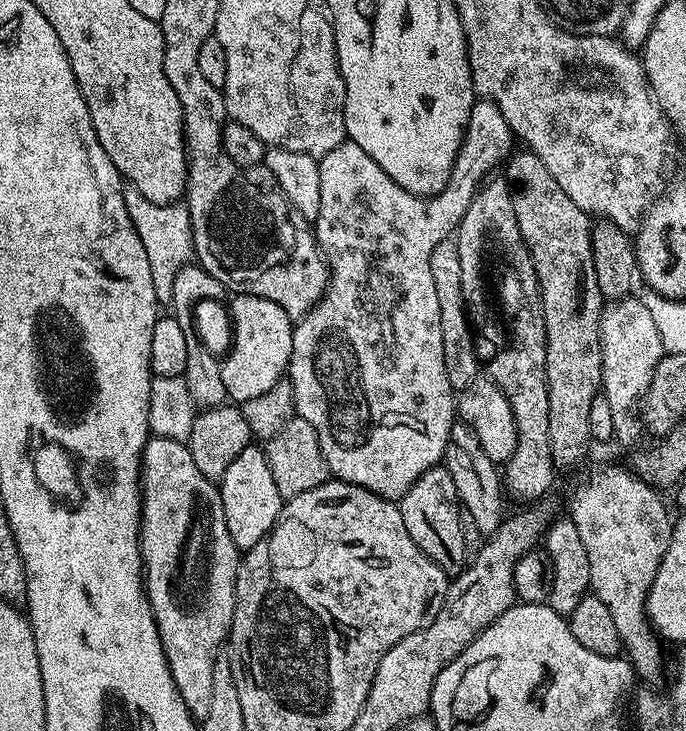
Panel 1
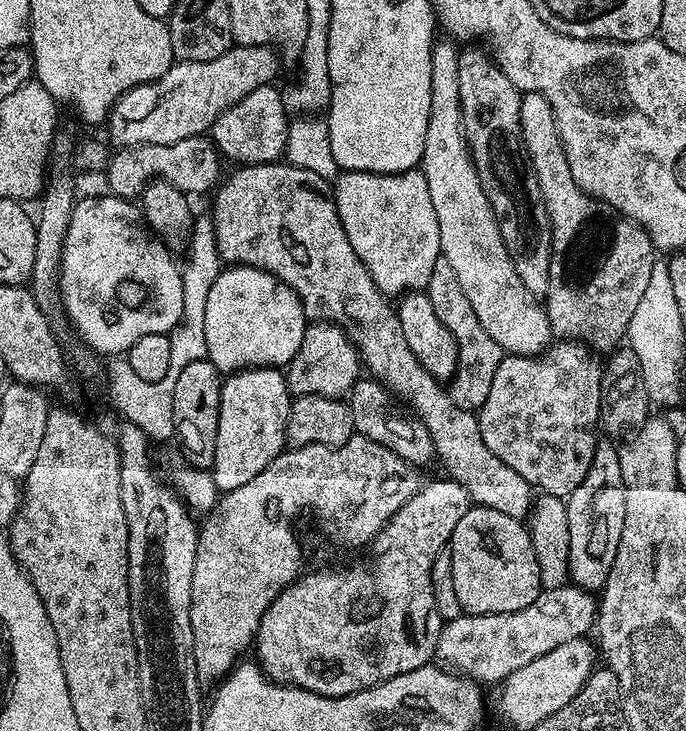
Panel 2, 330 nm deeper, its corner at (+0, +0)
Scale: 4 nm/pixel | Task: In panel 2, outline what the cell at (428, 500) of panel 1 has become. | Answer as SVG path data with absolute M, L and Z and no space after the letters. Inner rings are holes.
M361 378L352 386L351 392L346 397L346 403L350 414L354 418L354 429L359 435L370 438L386 450L394 450L398 458L413 466L425 466L436 460L434 442L430 442L430 434L426 426L415 418L410 418L407 411L399 412L396 408L388 405L389 397L379 380L375 378ZM385 396L385 397L384 397Z

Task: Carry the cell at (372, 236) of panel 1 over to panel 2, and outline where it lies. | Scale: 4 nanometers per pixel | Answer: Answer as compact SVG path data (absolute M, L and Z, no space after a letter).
M414 167L409 172L341 171L330 195L336 202L338 218L346 230L346 238L350 246L354 246L354 254L362 258L370 278L385 297L396 298L401 294L427 289L430 274L434 274L434 262L438 262L442 253L438 217L430 203L430 186L426 186L426 178L419 167Z

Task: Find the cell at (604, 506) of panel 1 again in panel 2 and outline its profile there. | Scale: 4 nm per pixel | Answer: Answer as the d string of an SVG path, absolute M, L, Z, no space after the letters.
M443 39L433 43L430 54L430 118L422 161L426 186L430 186L430 203L438 217L440 251L454 269L486 334L490 334L505 353L538 356L554 340L548 309L532 297L535 296L533 289L527 288L522 278L518 278L518 270L514 270L514 262L502 242L500 223L496 221L492 203L486 198L486 190L482 190L482 182L478 182L464 137L458 94L460 52L451 39Z

